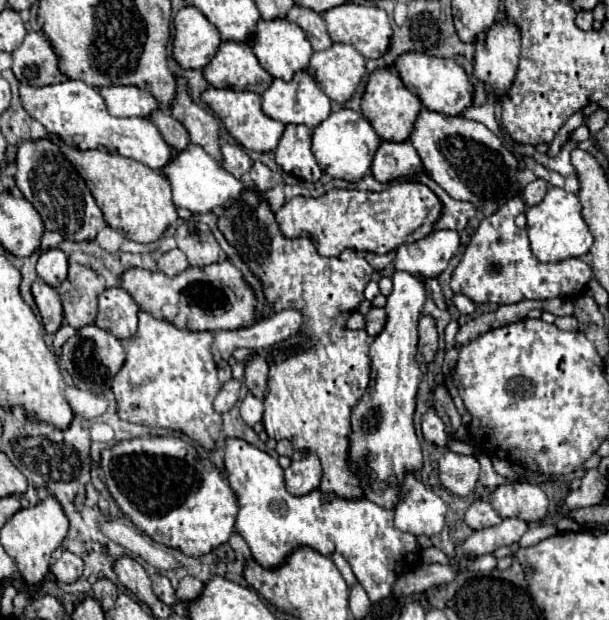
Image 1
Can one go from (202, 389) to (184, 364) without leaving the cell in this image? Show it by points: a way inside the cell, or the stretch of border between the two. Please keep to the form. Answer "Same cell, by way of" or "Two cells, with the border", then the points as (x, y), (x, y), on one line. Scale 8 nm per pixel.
Same cell, by way of (196, 373)

